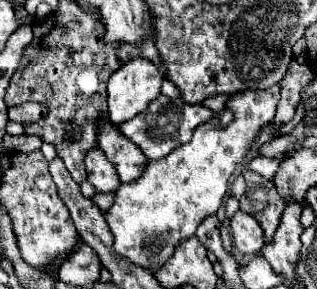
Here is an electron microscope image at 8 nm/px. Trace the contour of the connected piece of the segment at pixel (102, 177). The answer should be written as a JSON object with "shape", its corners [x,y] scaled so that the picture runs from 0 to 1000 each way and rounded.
{"shape":[[[315,509],[284,516],[284,529],[271,529],[265,564],[271,564],[278,626],[290,633],[290,647],[309,668],[360,668],[379,647],[372,599],[366,599],[360,571],[347,571],[347,557],[334,557],[334,536],[322,529]]]}

